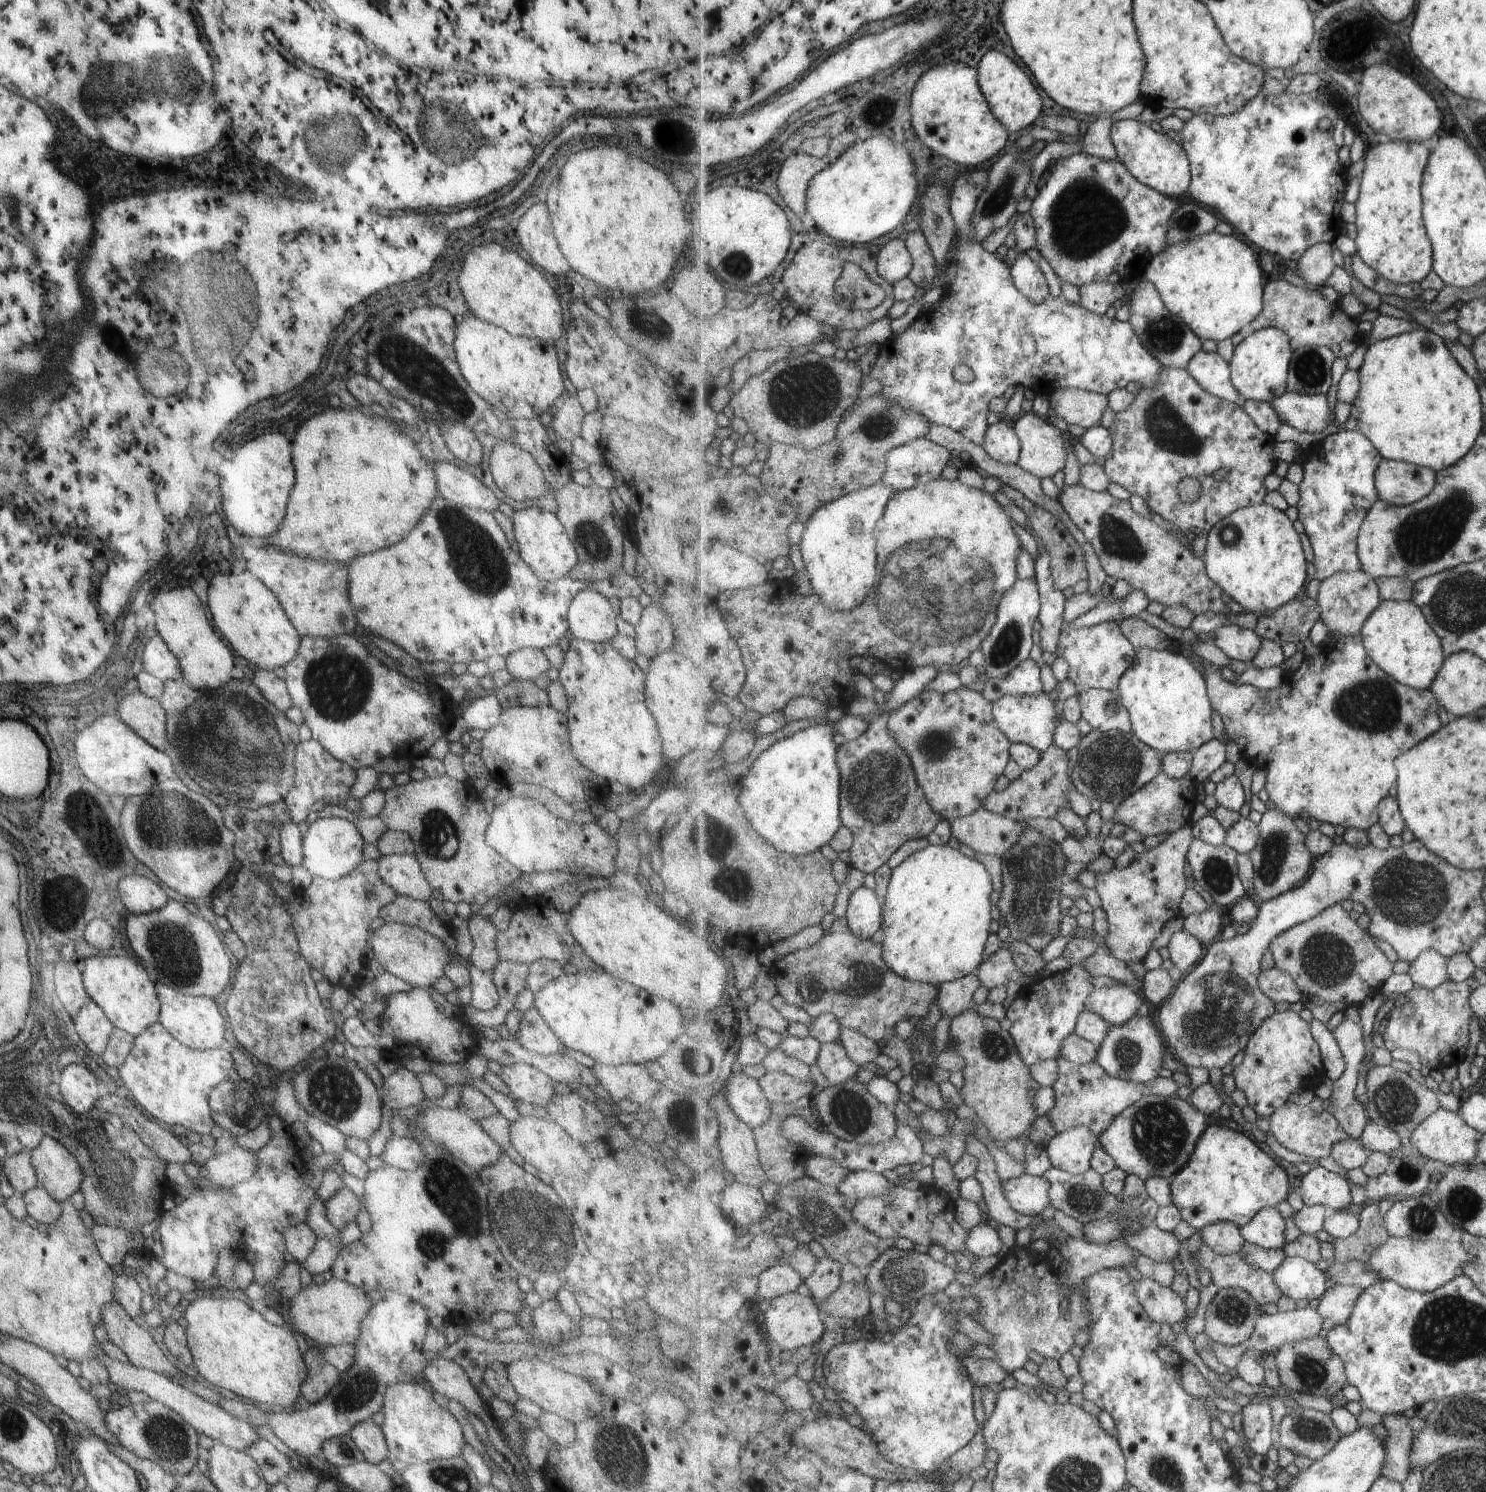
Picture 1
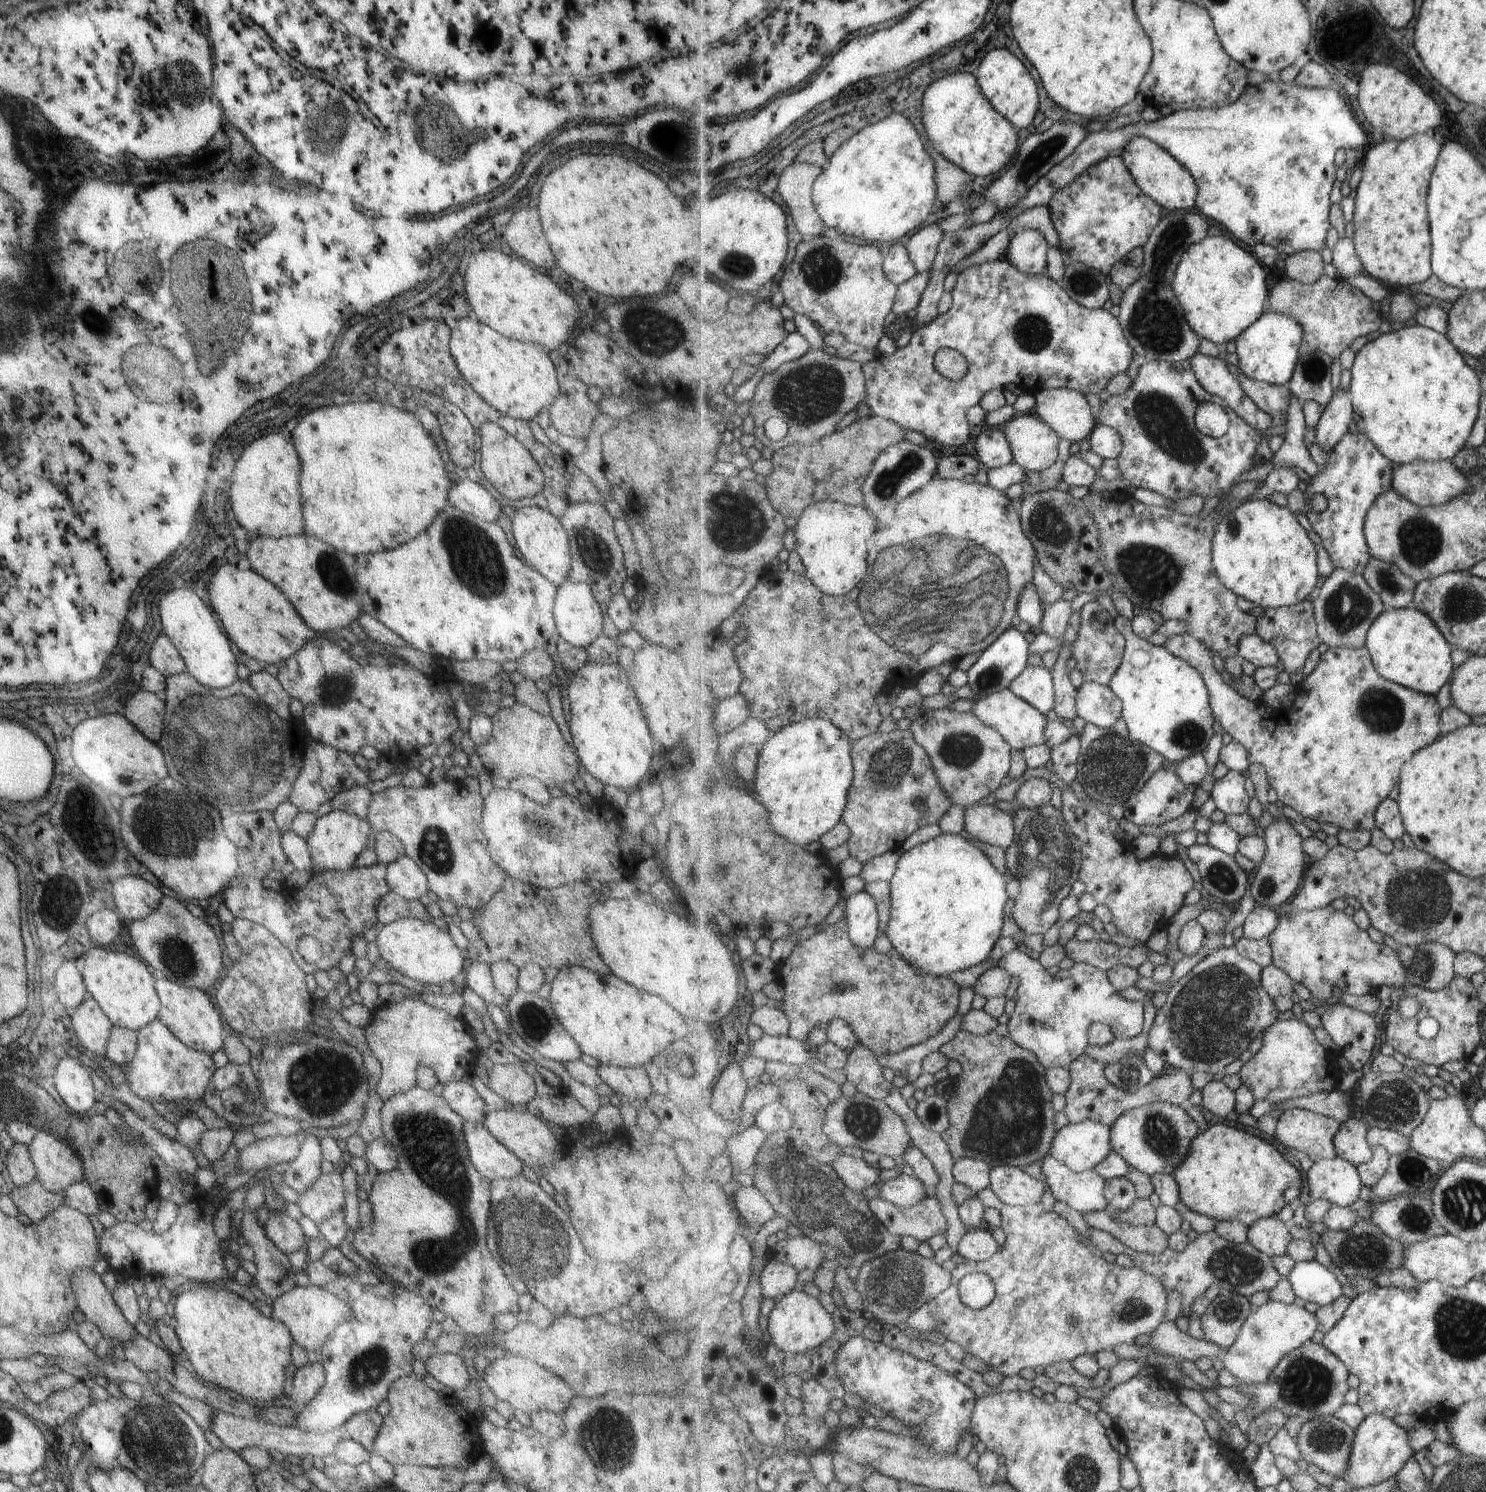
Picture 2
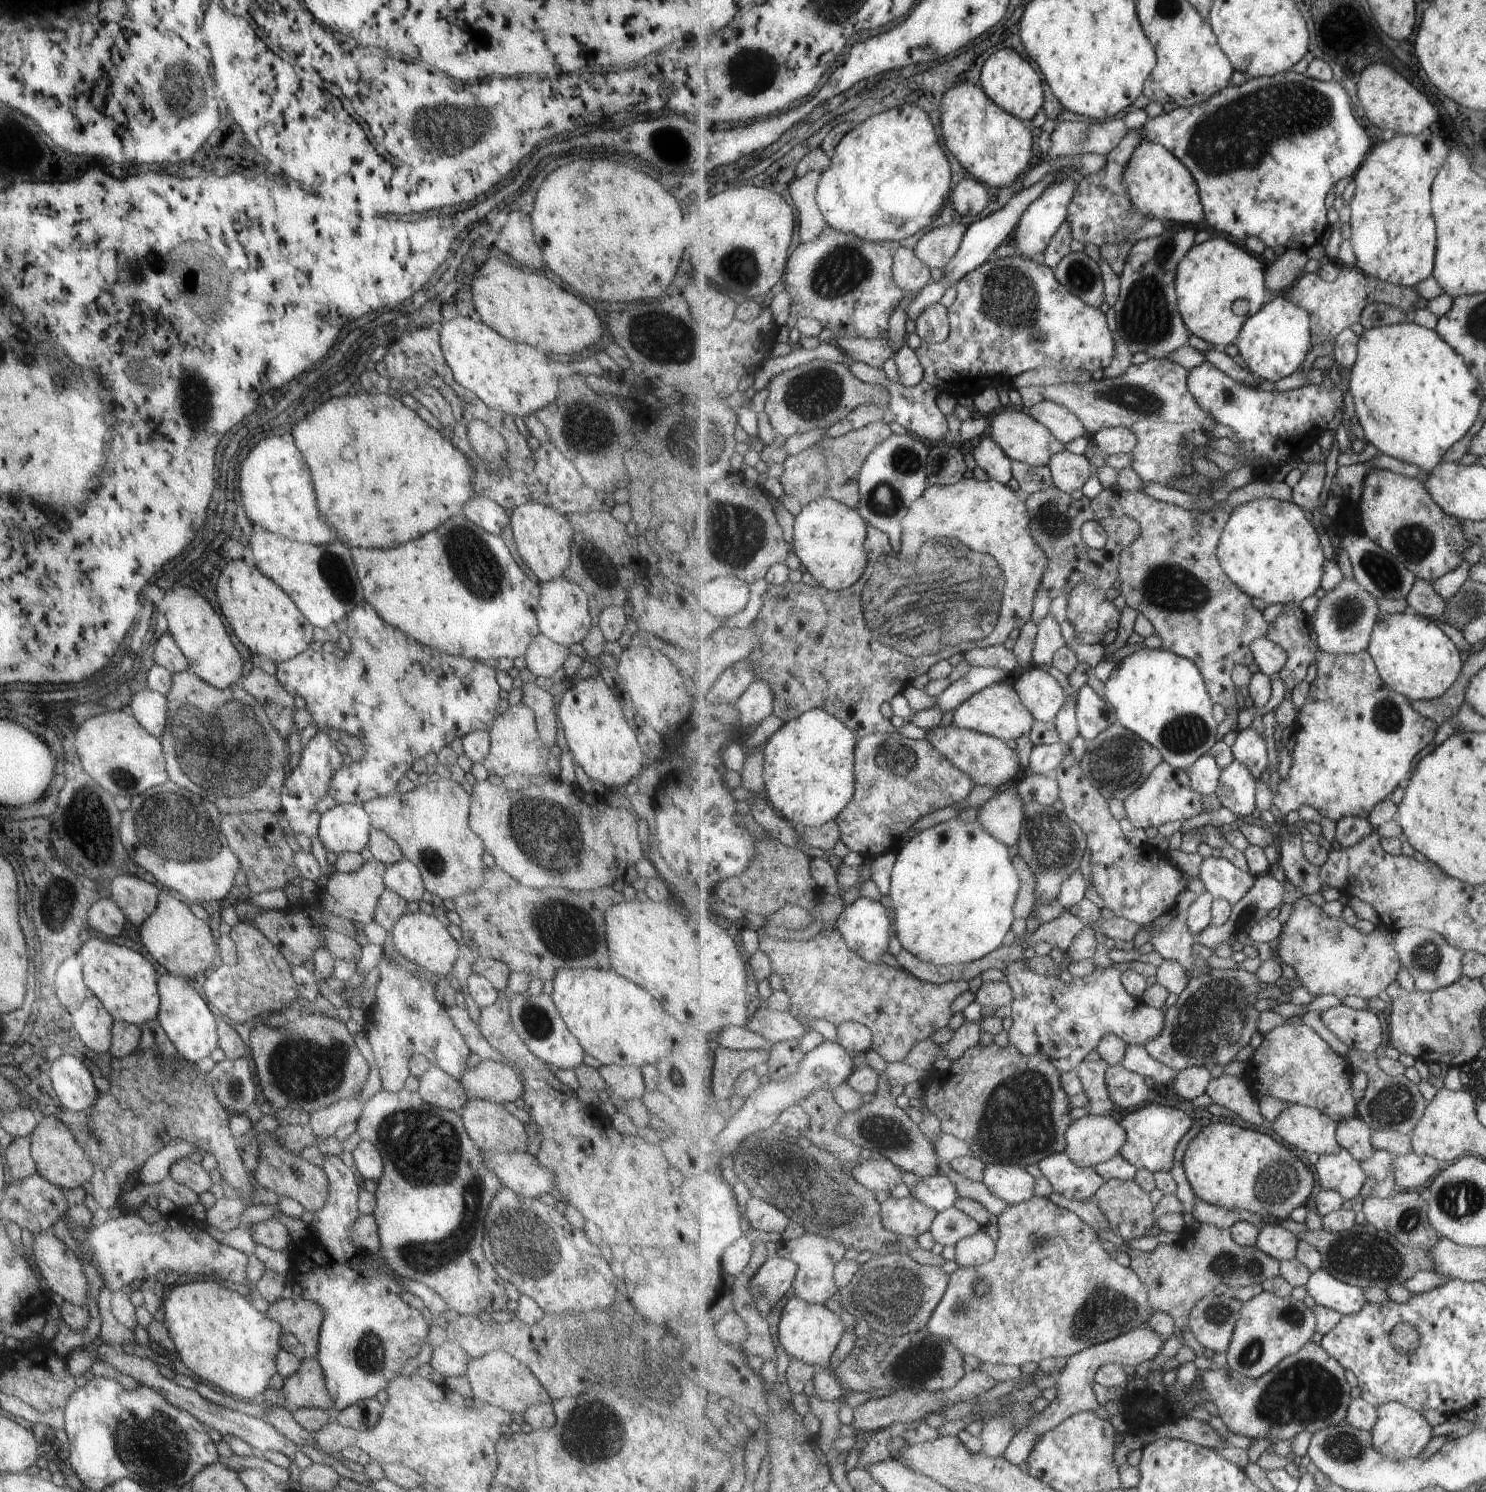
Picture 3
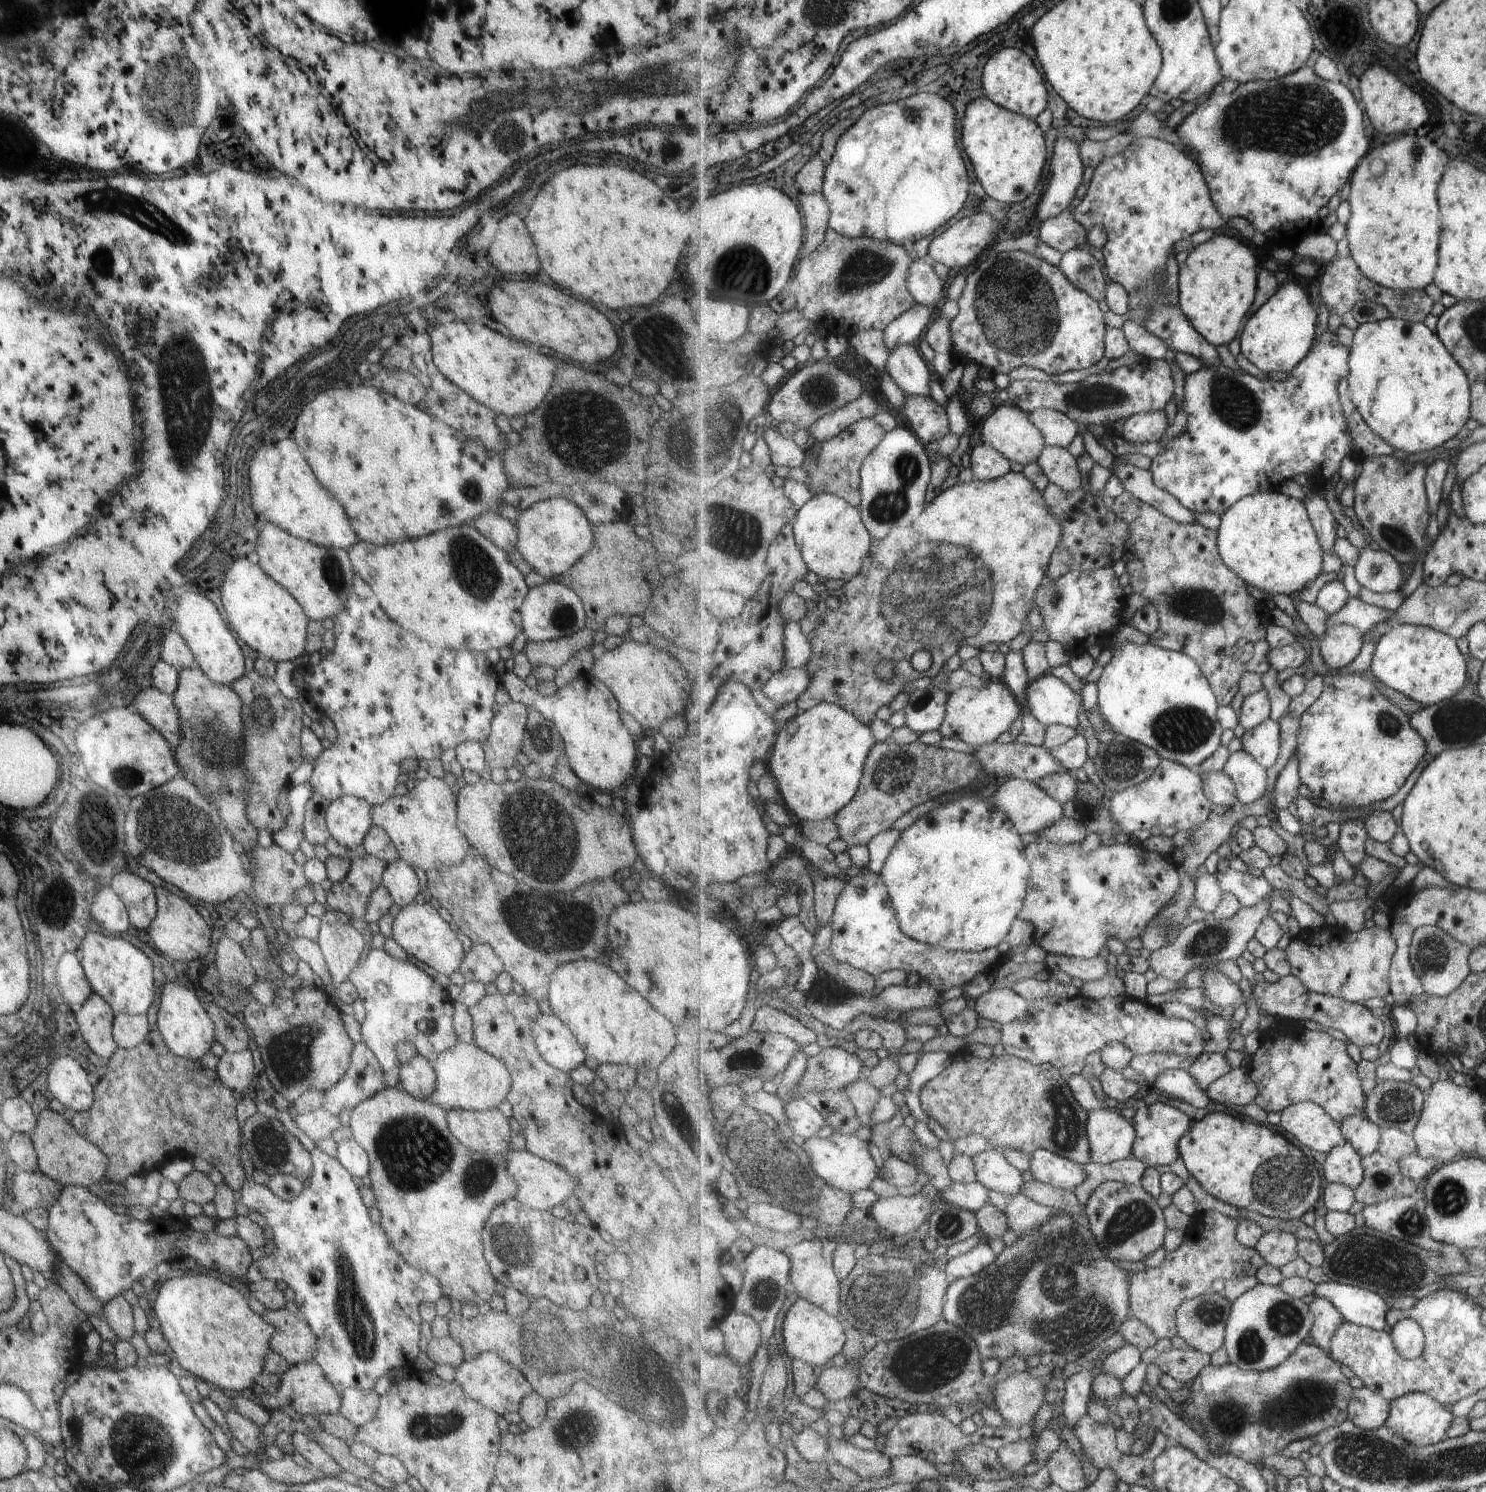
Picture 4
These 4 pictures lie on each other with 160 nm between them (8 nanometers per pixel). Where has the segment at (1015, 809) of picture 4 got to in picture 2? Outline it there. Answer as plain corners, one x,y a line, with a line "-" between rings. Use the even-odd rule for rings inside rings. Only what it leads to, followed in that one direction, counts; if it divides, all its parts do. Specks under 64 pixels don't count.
985,803
966,810
964,830
980,842
999,846
1005,851
1017,834
1013,817
995,805

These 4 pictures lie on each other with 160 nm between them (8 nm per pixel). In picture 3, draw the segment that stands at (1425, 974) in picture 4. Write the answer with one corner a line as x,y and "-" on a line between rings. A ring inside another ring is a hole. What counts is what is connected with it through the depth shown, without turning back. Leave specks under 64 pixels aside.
1405,927
1393,932
1397,952
1405,969
1414,978
1417,991
1436,991
1457,982
1463,975
1465,952
1447,942
1438,932
1421,927

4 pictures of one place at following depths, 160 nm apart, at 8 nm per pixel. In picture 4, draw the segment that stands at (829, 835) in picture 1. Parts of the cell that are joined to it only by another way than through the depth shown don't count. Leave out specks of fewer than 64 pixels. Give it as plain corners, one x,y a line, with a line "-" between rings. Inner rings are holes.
821,703
795,714
781,726
776,745
766,763
766,770
777,779
781,802
802,821
831,819
848,805
860,789
865,763
878,741
868,724
862,723
851,711
833,703

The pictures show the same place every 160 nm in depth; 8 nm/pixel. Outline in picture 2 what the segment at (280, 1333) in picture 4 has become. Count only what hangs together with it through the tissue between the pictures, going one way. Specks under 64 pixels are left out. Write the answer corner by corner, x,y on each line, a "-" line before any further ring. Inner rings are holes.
295,1285
268,1302
271,1306
271,1318
285,1326
295,1345
301,1345
302,1349
312,1353
326,1341
333,1328
350,1317
348,1306
319,1285

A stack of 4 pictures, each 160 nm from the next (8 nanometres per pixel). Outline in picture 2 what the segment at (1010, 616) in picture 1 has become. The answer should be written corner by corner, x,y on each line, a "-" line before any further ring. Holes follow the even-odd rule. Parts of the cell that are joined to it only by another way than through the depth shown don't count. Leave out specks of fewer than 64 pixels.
1017,621
1015,625
1009,625
995,642
981,652
980,659
969,670
968,682
975,695
982,697
1007,689
1011,682
1027,668
1033,648
1016,624

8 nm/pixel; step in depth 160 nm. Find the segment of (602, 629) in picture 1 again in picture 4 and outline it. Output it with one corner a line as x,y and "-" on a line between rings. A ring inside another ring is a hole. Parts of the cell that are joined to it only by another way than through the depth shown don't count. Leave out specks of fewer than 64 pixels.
546,580
542,584
528,589
519,607
519,622
523,636
527,641
550,641
579,632
585,628
584,606
573,594
573,589
559,581

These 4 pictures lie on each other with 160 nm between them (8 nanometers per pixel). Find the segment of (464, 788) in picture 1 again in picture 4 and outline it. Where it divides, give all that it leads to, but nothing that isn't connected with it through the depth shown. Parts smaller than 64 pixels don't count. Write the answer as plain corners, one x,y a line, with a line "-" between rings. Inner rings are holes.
421,773
415,786
404,796
391,795
385,802
370,806
370,819
373,825
382,828
398,852
399,860
411,868
428,871
441,865
457,865
463,862
467,849
470,847
465,835
455,826
456,794
453,793
442,778

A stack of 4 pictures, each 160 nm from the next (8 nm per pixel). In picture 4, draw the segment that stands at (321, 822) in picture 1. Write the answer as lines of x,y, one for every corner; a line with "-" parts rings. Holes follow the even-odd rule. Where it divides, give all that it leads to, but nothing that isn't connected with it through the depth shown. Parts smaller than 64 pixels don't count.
340,796
326,806
324,823
328,836
349,850
360,844
372,825
370,806
363,799

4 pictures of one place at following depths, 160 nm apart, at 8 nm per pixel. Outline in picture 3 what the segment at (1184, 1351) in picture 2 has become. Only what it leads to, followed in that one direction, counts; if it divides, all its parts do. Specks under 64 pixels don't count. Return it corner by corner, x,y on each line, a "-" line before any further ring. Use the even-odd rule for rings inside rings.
1149,1325
1135,1329
1134,1331
1123,1334
1116,1339
1092,1346
1080,1353
1074,1354
1068,1359
1067,1366
1063,1372
1056,1376
1057,1395
1050,1402
1048,1407
1037,1413
1036,1416
1017,1434
1015,1438
1007,1444
1002,1456
1007,1462
1021,1466
1027,1460
1033,1448
1036,1436
1044,1433
1047,1429
1052,1429
1055,1425
1062,1423
1067,1417
1077,1414
1079,1411
1095,1412
1100,1406
1093,1392
1093,1382
1096,1382
1096,1374
1102,1365
1117,1363
1124,1366
1139,1366
1145,1360
1153,1360
1163,1350
1164,1338
1161,1333
1154,1331

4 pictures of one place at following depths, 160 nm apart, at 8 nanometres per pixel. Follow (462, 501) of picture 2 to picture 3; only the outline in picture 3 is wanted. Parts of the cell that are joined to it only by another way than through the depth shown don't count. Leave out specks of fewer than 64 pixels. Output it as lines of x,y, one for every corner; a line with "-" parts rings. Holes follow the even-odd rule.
479,495
469,497
461,507
460,514
489,534
499,535
501,529
508,523
508,517
502,506

